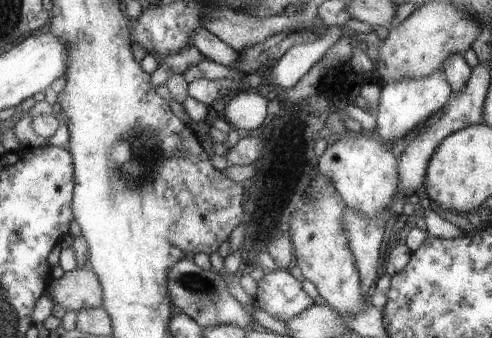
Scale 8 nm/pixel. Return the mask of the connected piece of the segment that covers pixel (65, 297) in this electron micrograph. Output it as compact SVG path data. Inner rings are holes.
M89 267L65 272L48 284L48 296L56 306L67 311L97 309L104 306L102 286L96 273Z

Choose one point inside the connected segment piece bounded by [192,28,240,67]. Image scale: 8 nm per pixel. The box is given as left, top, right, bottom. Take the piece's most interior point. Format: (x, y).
(213, 48)

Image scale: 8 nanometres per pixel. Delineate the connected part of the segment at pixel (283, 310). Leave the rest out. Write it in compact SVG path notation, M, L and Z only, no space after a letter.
M280 268L266 272L254 296L254 307L282 322L298 316L312 305L312 298L302 290L300 282Z

